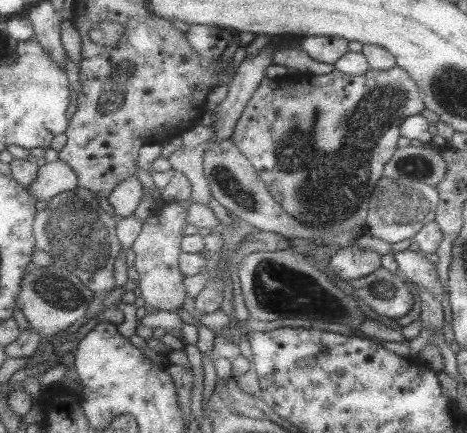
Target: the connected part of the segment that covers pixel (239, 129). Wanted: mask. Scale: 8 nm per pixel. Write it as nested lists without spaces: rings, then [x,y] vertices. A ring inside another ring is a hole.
[[[399,66],[385,71],[370,67],[361,75],[347,74],[336,69],[331,73],[323,75],[305,74],[294,77],[287,75],[286,77],[277,78],[265,76],[237,120],[234,127],[233,143],[241,150],[243,155],[249,158],[251,165],[259,174],[269,193],[271,193],[277,203],[283,206],[283,209],[289,215],[298,219],[303,225],[312,227],[318,235],[324,235],[324,233],[345,233],[346,231],[365,228],[371,194],[374,192],[379,178],[383,176],[384,165],[391,159],[391,156],[398,148],[397,139],[402,136],[400,132],[401,124],[406,117],[420,114],[424,108],[425,103],[415,80]]]

